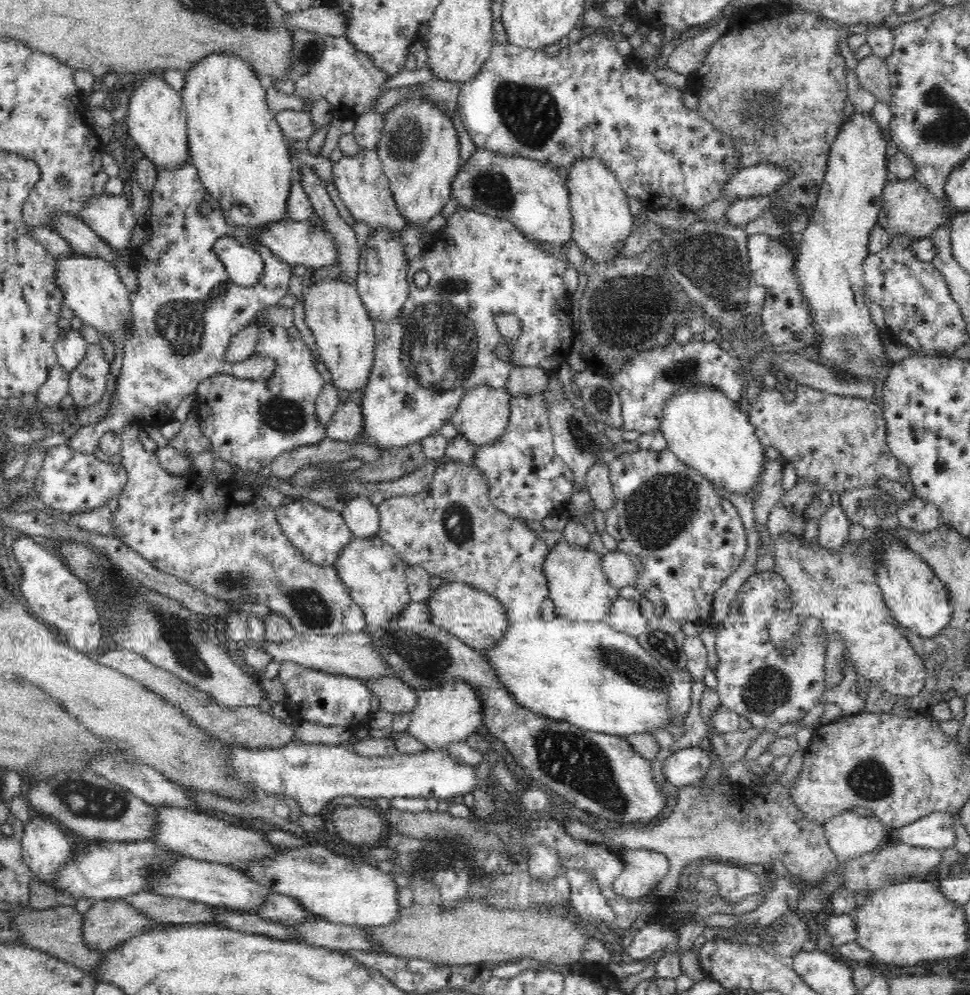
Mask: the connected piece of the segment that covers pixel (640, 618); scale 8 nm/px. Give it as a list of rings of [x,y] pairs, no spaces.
[[[622,597],[614,602],[614,606],[610,610],[610,616],[604,621],[636,638],[644,634],[648,626],[648,618],[642,614],[639,601]]]

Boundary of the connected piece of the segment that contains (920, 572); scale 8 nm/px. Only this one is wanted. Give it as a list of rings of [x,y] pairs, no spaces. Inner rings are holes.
[[[886,540],[886,548],[878,550],[880,566],[878,566],[878,585],[882,587],[882,594],[886,606],[892,611],[896,622],[902,624],[912,634],[922,639],[936,639],[948,628],[954,612],[954,603],[950,603],[949,590],[946,585],[934,574],[934,571],[914,552],[908,550],[897,540]]]

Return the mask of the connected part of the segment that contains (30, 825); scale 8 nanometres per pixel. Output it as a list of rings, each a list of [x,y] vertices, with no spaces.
[[[33,812],[23,825],[21,847],[24,861],[30,865],[38,880],[45,884],[53,879],[53,874],[72,852],[72,846],[60,825],[38,812]]]

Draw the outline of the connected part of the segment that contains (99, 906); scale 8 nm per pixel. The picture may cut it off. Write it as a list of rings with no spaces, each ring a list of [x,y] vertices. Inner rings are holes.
[[[106,900],[106,902],[96,902],[83,914],[82,931],[84,931],[84,939],[90,947],[106,952],[122,946],[126,940],[130,940],[134,936],[142,936],[154,928],[164,927],[165,924],[170,926],[172,923],[157,922],[154,917],[136,909],[128,901]]]

